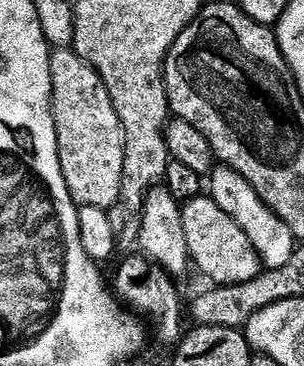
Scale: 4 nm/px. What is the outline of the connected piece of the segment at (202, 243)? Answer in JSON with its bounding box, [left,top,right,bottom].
[182,195,263,286]

